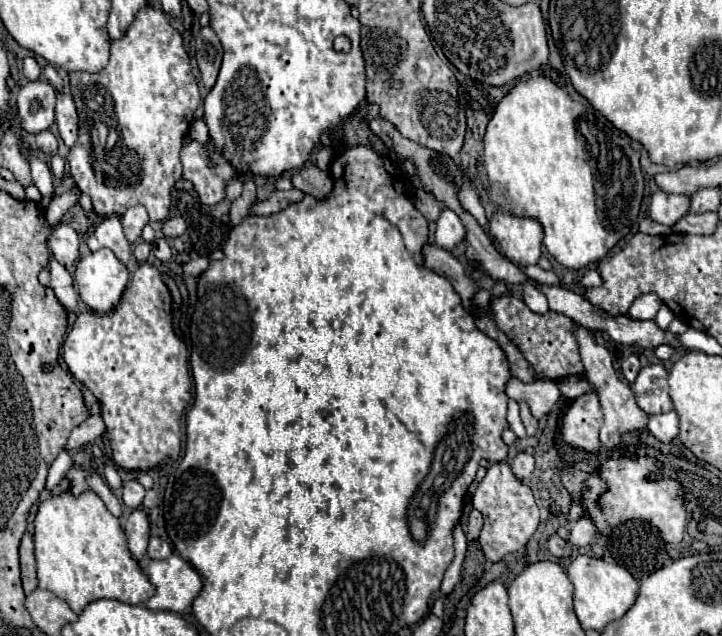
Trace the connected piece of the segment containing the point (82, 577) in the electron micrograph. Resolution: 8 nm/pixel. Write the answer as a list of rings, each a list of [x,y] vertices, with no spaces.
[[[63,492],[61,496],[43,500],[35,518],[33,540],[39,588],[57,594],[75,614],[81,614],[87,604],[101,598],[143,604],[155,594],[155,586],[141,572],[127,548],[119,520],[93,492],[83,492],[81,496]]]

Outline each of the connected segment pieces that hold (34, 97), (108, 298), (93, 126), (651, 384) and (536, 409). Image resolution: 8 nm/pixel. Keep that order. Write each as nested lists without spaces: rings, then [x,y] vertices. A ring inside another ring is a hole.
[[[45,78],[21,86],[17,92],[17,110],[23,128],[35,134],[47,130],[55,122],[55,100],[57,90]]]
[[[101,248],[81,258],[75,268],[75,282],[81,300],[95,312],[111,310],[129,280],[127,268],[109,248]]]
[[[147,6],[137,12],[123,38],[111,42],[109,64],[95,74],[69,72],[69,84],[79,114],[79,140],[69,150],[67,162],[77,188],[91,198],[99,216],[121,216],[127,208],[143,204],[151,220],[163,222],[171,208],[171,188],[183,174],[179,158],[183,136],[199,106],[199,90],[181,34],[171,28],[163,12]]]
[[[663,364],[643,366],[633,382],[633,392],[637,406],[649,416],[673,410],[673,402],[669,398],[667,370],[663,368]]]
[[[513,378],[507,384],[507,396],[513,398],[515,402],[525,402],[533,414],[535,420],[539,420],[541,416],[549,414],[551,408],[555,406],[555,402],[561,398],[559,388],[555,382],[547,380],[547,382],[533,382],[533,384],[523,384],[521,380]]]

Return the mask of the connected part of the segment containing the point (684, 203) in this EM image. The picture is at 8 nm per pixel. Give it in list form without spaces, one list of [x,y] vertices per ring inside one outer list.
[[[657,190],[651,196],[651,206],[649,206],[649,216],[655,222],[661,222],[665,226],[673,226],[673,222],[677,222],[677,218],[685,216],[689,212],[691,206],[691,198],[683,196],[683,194],[669,194],[665,190]]]

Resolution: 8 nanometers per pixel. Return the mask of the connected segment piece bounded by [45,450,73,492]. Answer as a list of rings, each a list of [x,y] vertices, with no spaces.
[[[61,452],[57,458],[55,458],[55,462],[51,464],[51,468],[49,468],[49,476],[47,476],[47,482],[45,482],[45,490],[47,492],[53,492],[53,488],[61,482],[61,478],[65,476],[65,472],[71,468],[71,454],[69,452]]]

